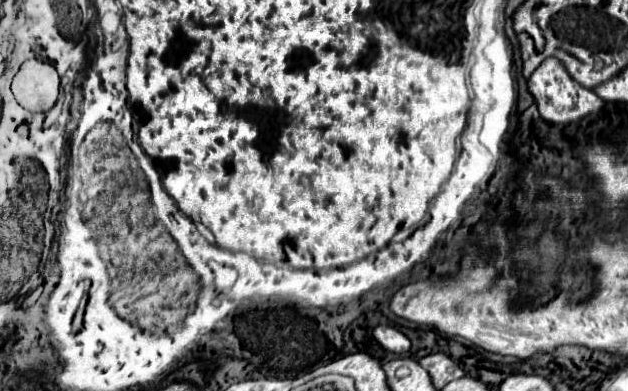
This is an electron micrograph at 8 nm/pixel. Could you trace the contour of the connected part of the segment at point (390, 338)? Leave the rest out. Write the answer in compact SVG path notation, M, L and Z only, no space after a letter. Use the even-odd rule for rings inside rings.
M380 324L374 328L374 338L378 340L378 344L388 350L388 352L394 352L394 354L404 354L410 350L410 340L400 332L396 330L394 326L388 326L388 324Z

